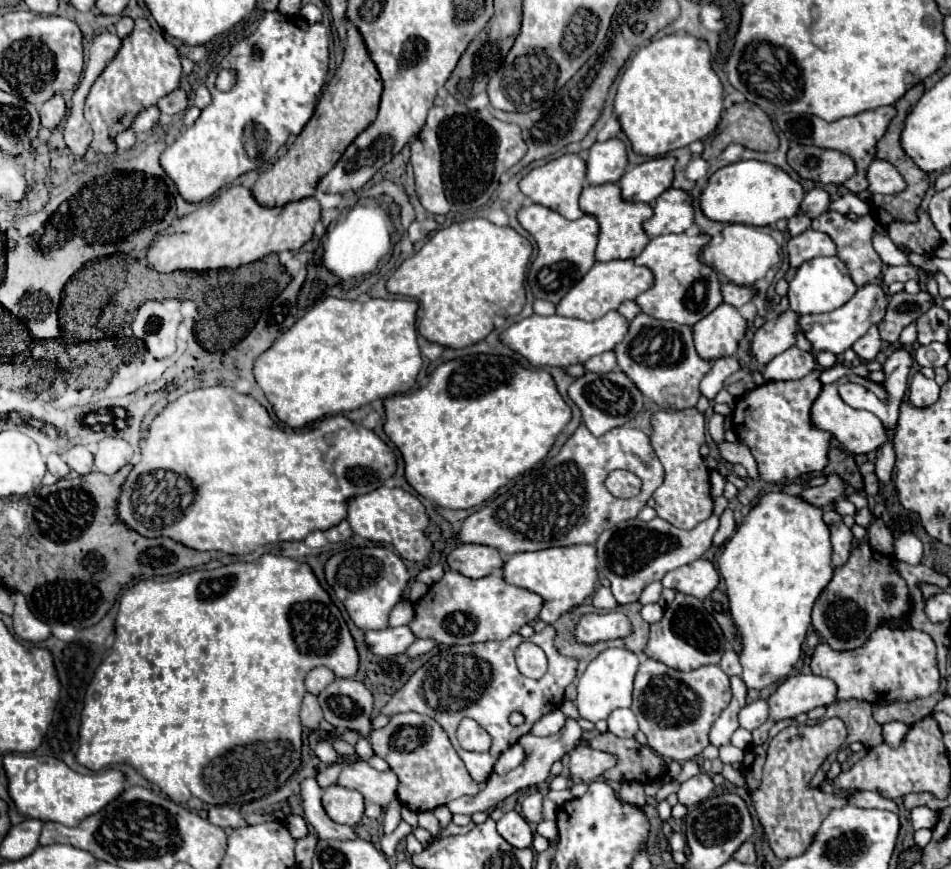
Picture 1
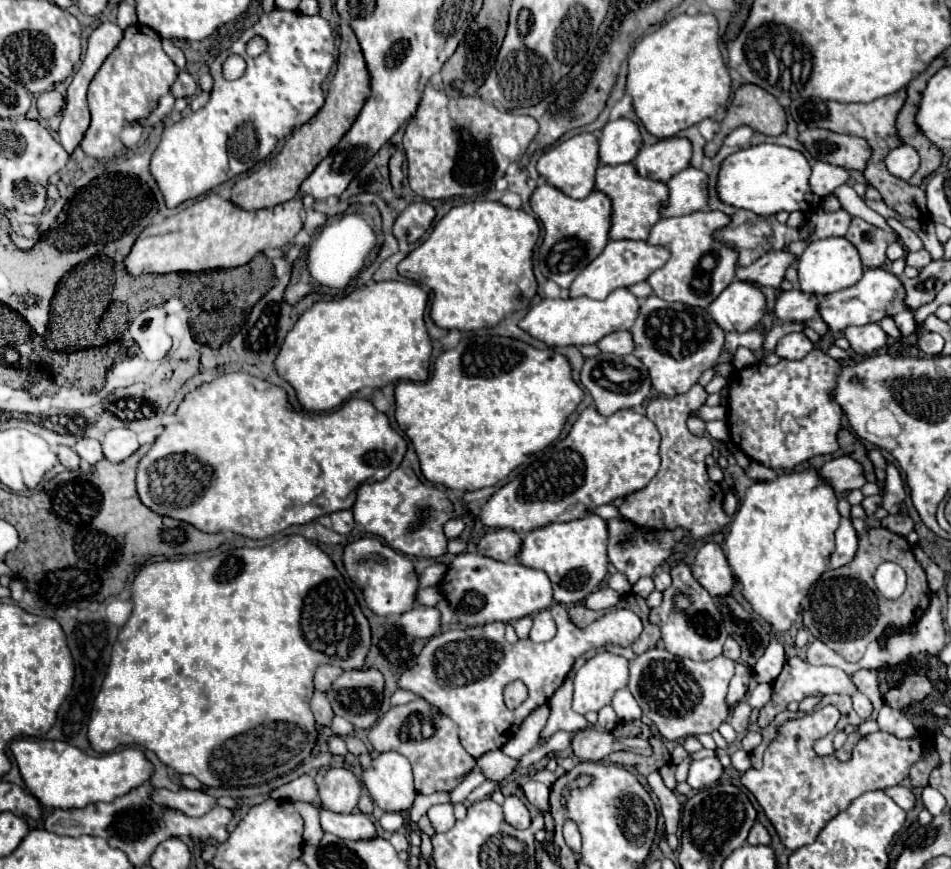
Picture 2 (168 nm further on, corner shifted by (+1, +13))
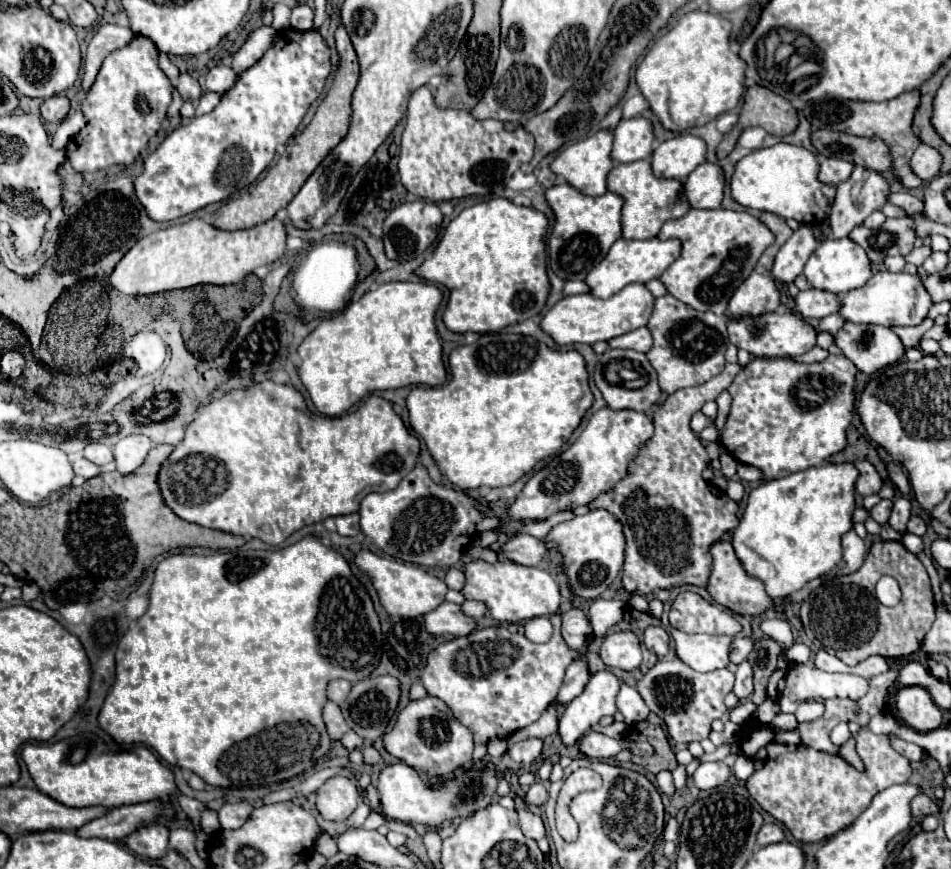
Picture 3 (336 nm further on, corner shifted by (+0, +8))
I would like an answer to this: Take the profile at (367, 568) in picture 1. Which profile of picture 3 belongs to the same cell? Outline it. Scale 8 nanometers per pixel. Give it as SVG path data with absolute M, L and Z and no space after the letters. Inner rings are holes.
M362 549L356 555L356 567L372 581L374 589L378 591L380 603L392 617L420 617L428 611L436 609L448 591L442 579L430 575L426 569L414 563L400 561L393 557L378 557L368 549Z

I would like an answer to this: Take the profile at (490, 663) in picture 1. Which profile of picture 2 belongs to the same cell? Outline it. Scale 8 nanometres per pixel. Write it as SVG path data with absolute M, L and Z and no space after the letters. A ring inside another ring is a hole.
M553 604L551 614L557 624L557 634L553 640L543 644L535 644L529 638L509 644L505 640L503 622L465 630L447 630L439 636L433 636L425 644L415 666L401 676L399 688L415 692L455 720L459 726L461 744L473 758L479 758L489 750L497 750L519 730L521 722L537 706L549 702L577 658L609 644L631 646L643 630L639 616L631 610L613 610L585 630L579 630L575 624L571 624L563 604ZM513 680L523 680L527 684L529 698L519 708L509 710L503 702L503 688Z

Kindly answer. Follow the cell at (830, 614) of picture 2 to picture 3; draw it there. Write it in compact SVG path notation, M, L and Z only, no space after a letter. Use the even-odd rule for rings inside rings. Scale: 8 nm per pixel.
M876 541L856 573L828 579L818 589L810 591L810 605L806 609L804 601L800 619L808 639L846 665L858 665L870 655L910 655L920 649L920 643L934 621L930 579L920 559L914 553L908 553L900 541ZM882 575L892 575L900 583L902 601L896 607L886 607L874 597L874 585Z

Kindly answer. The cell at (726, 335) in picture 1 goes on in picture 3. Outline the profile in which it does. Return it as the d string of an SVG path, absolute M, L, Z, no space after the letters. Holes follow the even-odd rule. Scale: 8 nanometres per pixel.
M752 271L750 277L736 289L728 303L728 317L756 317L772 313L780 305L780 293L774 279L764 271Z

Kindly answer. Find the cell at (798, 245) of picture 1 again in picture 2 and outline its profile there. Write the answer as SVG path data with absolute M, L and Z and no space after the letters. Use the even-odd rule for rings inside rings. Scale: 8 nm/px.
M845 210L815 212L809 216L809 222L815 226L811 240L821 240L821 238L829 238L829 236L845 236L845 232L851 224L851 216Z

